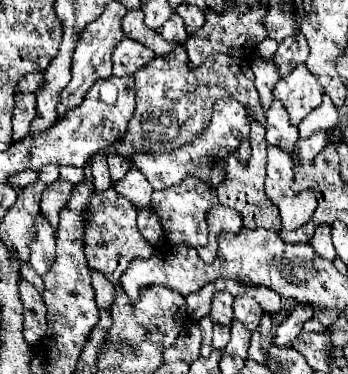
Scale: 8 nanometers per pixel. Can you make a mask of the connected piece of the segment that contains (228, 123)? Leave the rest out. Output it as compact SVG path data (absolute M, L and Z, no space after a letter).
M232 98L216 100L212 120L210 120L208 128L196 140L192 140L192 142L188 142L188 144L184 144L172 152L134 152L132 162L144 174L144 178L152 184L152 188L156 188L156 190L180 184L180 180L184 180L188 174L196 174L204 182L208 182L210 186L216 188L220 182L226 180L224 164L226 164L228 156L238 150L238 144L240 144L232 136L232 130L240 130L244 136L248 136L248 132L250 132L242 104L232 100Z

